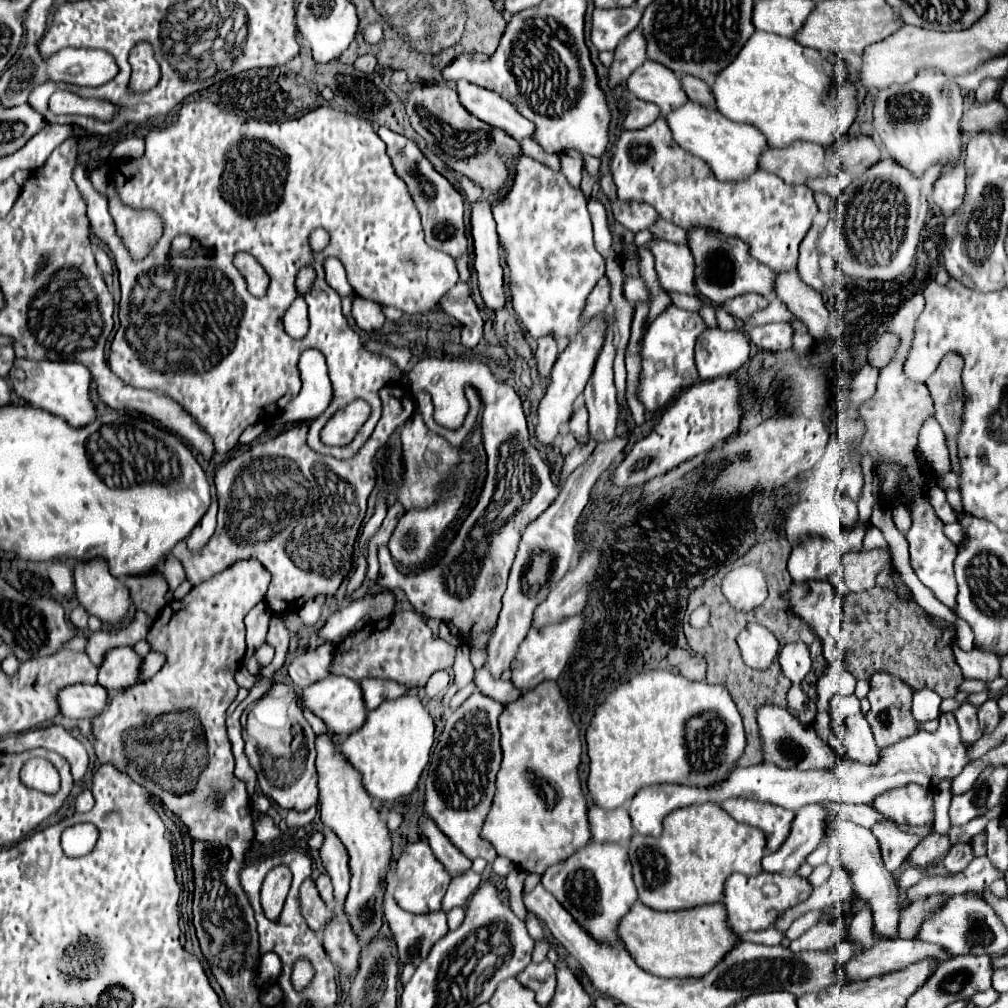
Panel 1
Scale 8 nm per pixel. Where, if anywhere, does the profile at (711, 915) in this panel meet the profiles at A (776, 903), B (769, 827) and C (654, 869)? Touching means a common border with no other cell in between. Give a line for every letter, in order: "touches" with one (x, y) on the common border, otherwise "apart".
A: touches (726, 921)
B: apart
C: touches (676, 909)

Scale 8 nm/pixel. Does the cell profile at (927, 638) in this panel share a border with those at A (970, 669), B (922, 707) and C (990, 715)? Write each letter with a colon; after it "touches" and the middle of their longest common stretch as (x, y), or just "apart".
A: touches (957, 661)
B: touches (930, 689)
C: apart

